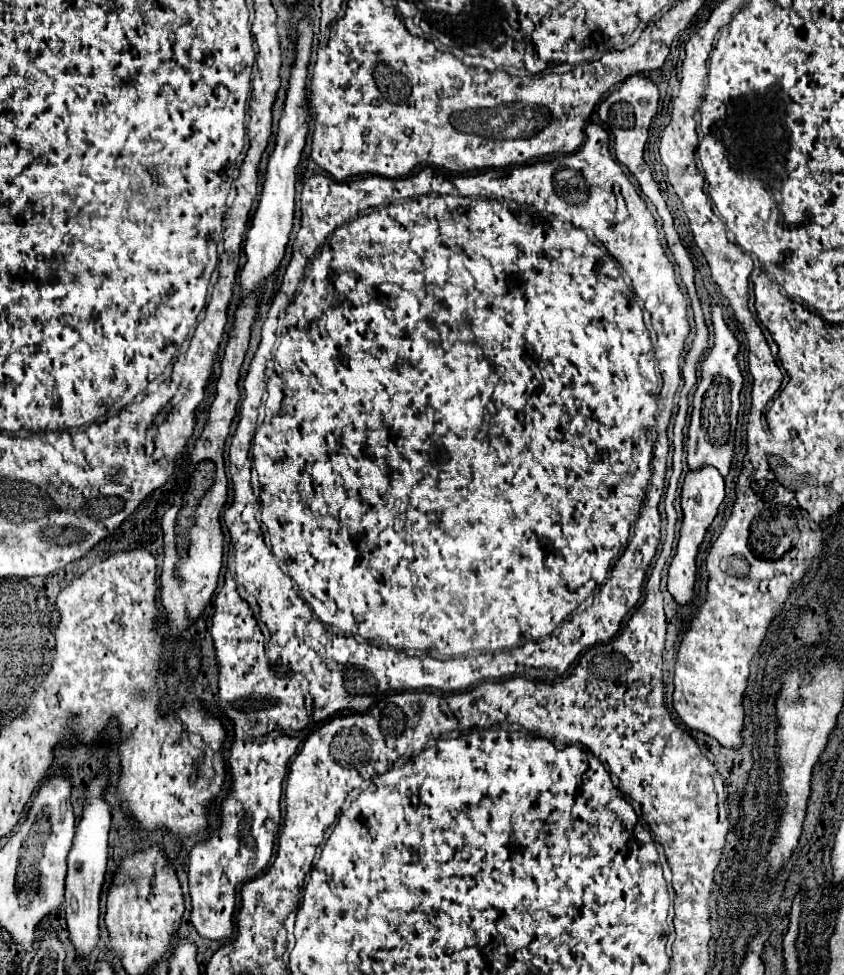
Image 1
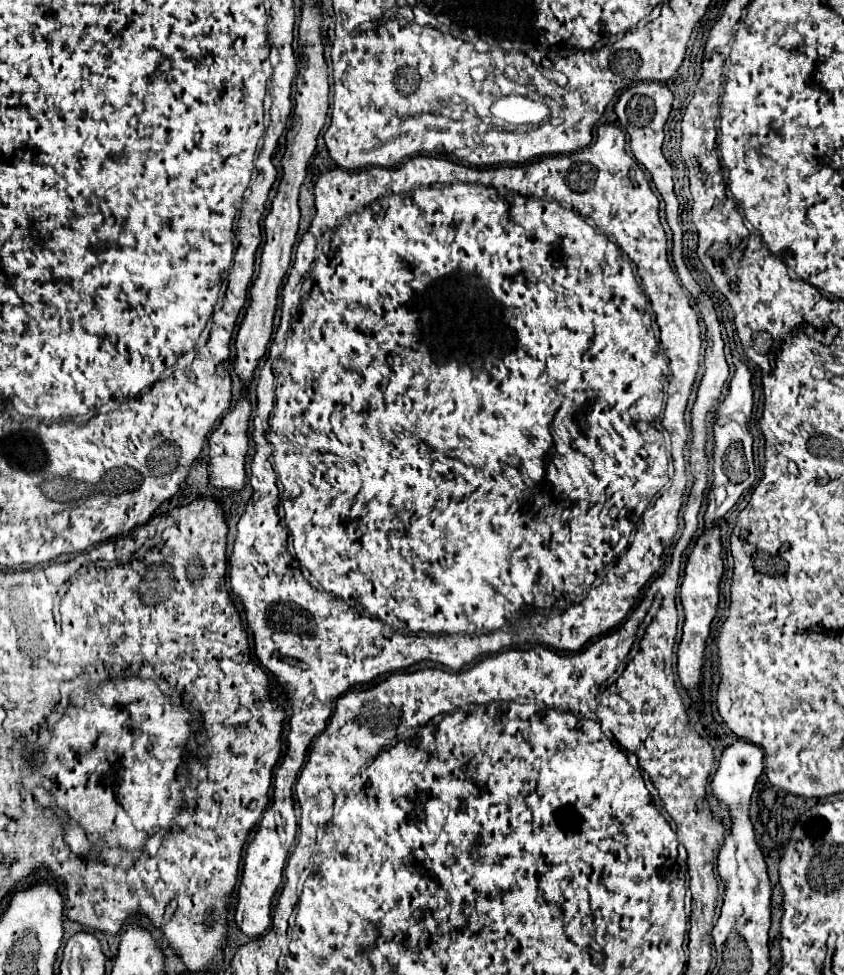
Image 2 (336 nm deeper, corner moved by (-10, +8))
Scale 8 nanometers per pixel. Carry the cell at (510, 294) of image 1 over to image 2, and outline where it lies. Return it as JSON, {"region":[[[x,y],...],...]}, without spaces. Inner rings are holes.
{"region":[[[603,124],[603,125],[601,125],[601,126],[599,126],[599,130],[597,130],[597,138],[595,138],[595,142],[593,142],[593,144],[591,144],[591,146],[587,146],[587,148],[583,148],[583,150],[581,150],[581,152],[573,152],[573,154],[567,154],[567,156],[551,156],[551,158],[541,158],[541,160],[537,160],[537,162],[529,162],[529,166],[525,166],[525,180],[523,180],[523,182],[521,182],[521,186],[517,186],[517,184],[513,184],[513,182],[509,182],[509,184],[505,184],[505,168],[509,168],[509,166],[499,166],[499,168],[471,168],[471,166],[463,166],[463,164],[455,164],[455,162],[449,162],[449,160],[448,160],[448,159],[445,159],[445,158],[435,158],[435,157],[432,157],[432,156],[423,156],[423,154],[419,154],[419,156],[413,156],[413,158],[411,158],[411,160],[407,160],[407,162],[403,162],[403,164],[399,164],[399,166],[395,166],[395,168],[391,168],[391,170],[387,170],[387,168],[382,168],[382,167],[373,167],[373,168],[363,168],[363,170],[353,170],[353,172],[351,172],[351,170],[343,170],[343,168],[335,168],[335,170],[329,170],[329,172],[323,172],[323,174],[321,174],[321,176],[319,176],[319,180],[317,180],[317,184],[315,184],[315,190],[313,190],[313,192],[315,192],[315,208],[317,208],[317,214],[315,214],[315,218],[313,218],[313,222],[311,222],[311,226],[309,226],[309,230],[307,230],[307,232],[305,232],[305,236],[303,236],[303,238],[301,238],[301,242],[299,242],[299,246],[297,246],[297,252],[295,252],[295,262],[293,262],[293,266],[291,266],[291,270],[289,270],[289,274],[287,274],[287,282],[285,282],[285,284],[287,284],[287,286],[285,286],[285,288],[283,288],[283,298],[281,298],[281,324],[283,324],[283,328],[281,328],[281,324],[279,324],[279,328],[277,328],[277,332],[275,332],[275,334],[277,334],[277,338],[275,338],[275,340],[273,340],[273,342],[271,342],[271,358],[273,358],[273,362],[271,362],[271,360],[270,360],[270,359],[267,359],[267,360],[266,360],[266,362],[265,362],[265,365],[264,365],[264,367],[263,367],[263,368],[261,368],[261,374],[259,374],[259,380],[257,380],[257,390],[255,390],[255,394],[257,394],[257,412],[255,412],[255,418],[253,418],[253,442],[255,442],[255,450],[257,450],[257,452],[255,452],[255,456],[259,456],[259,458],[255,458],[255,456],[253,456],[253,460],[251,460],[251,480],[249,480],[249,482],[251,482],[251,486],[253,486],[253,496],[251,496],[251,498],[249,498],[249,502],[247,502],[247,508],[245,508],[245,512],[243,512],[243,516],[241,516],[241,520],[239,520],[239,524],[237,524],[237,538],[235,538],[235,546],[233,546],[233,554],[231,554],[231,558],[229,558],[229,562],[231,562],[231,572],[229,572],[229,578],[231,578],[231,586],[233,586],[233,594],[235,594],[235,596],[239,596],[239,600],[241,600],[241,604],[243,604],[243,610],[245,610],[245,614],[247,614],[247,622],[249,622],[249,628],[251,628],[251,632],[253,632],[253,642],[255,642],[255,654],[257,654],[257,658],[259,658],[259,662],[261,662],[261,664],[263,664],[263,666],[265,666],[265,668],[267,668],[267,670],[269,670],[269,672],[271,672],[271,674],[273,674],[273,676],[275,676],[275,678],[277,678],[277,680],[279,680],[279,682],[281,682],[281,684],[283,684],[283,686],[285,686],[285,690],[287,690],[287,696],[289,696],[289,702],[291,702],[291,704],[293,704],[293,716],[291,716],[291,726],[289,726],[289,738],[287,738],[287,742],[289,742],[289,744],[287,744],[287,754],[285,754],[285,756],[283,756],[283,760],[281,760],[281,766],[279,766],[279,770],[277,770],[277,772],[275,772],[275,788],[273,788],[273,804],[271,804],[271,808],[267,808],[267,810],[265,810],[265,814],[263,814],[263,820],[261,820],[261,826],[259,826],[259,832],[257,832],[257,834],[255,834],[255,838],[253,838],[253,842],[251,842],[251,844],[249,844],[249,848],[247,848],[247,854],[245,854],[245,866],[243,866],[243,882],[241,882],[241,888],[239,888],[239,900],[237,900],[237,910],[235,910],[235,922],[237,922],[237,926],[239,926],[239,930],[241,930],[241,932],[243,932],[243,934],[245,934],[245,936],[261,936],[261,934],[263,934],[263,932],[267,932],[267,930],[269,930],[269,926],[271,926],[271,900],[273,900],[273,896],[275,896],[275,892],[277,892],[277,888],[279,888],[279,884],[281,884],[281,880],[283,880],[283,868],[285,868],[285,862],[287,862],[287,856],[289,856],[289,850],[291,850],[291,846],[293,846],[293,842],[295,842],[295,832],[297,832],[297,818],[295,818],[295,808],[293,808],[293,786],[295,786],[295,780],[297,780],[297,772],[299,772],[299,770],[301,770],[301,766],[303,766],[303,762],[305,762],[305,752],[307,752],[307,748],[309,748],[309,744],[311,744],[311,740],[313,740],[313,738],[315,738],[315,736],[317,736],[317,734],[321,734],[321,732],[323,732],[323,730],[325,730],[325,726],[327,726],[327,720],[329,720],[329,716],[331,716],[331,708],[333,708],[333,704],[335,704],[335,700],[337,700],[337,698],[339,698],[339,696],[343,696],[343,694],[345,694],[345,692],[347,692],[347,690],[349,690],[349,688],[353,688],[353,686],[357,686],[357,684],[367,684],[367,682],[371,682],[371,680],[375,680],[375,678],[379,678],[379,676],[383,676],[383,674],[393,674],[393,672],[397,672],[397,670],[403,670],[403,668],[409,668],[409,666],[411,666],[411,664],[415,664],[415,662],[419,662],[419,660],[433,660],[433,662],[439,662],[439,664],[443,664],[443,666],[449,666],[449,668],[451,668],[451,670],[455,670],[455,672],[457,672],[457,670],[461,670],[461,668],[463,668],[463,666],[467,666],[467,664],[471,664],[471,662],[473,662],[473,658],[477,658],[477,656],[481,656],[481,654],[485,654],[485,652],[499,652],[499,650],[501,650],[501,648],[503,648],[503,646],[513,646],[513,644],[515,644],[515,636],[509,636],[509,634],[507,634],[507,632],[519,632],[519,630],[521,630],[521,628],[525,628],[525,626],[527,626],[527,642],[537,642],[537,644],[545,644],[545,646],[549,646],[549,648],[555,648],[555,650],[559,650],[559,652],[577,652],[577,650],[581,650],[581,648],[583,648],[583,646],[585,646],[585,644],[587,644],[587,642],[589,642],[589,640],[591,640],[591,638],[593,638],[593,636],[601,636],[601,634],[605,634],[605,632],[609,632],[609,630],[611,630],[611,628],[615,628],[615,626],[619,626],[619,624],[621,624],[621,622],[623,622],[623,620],[625,620],[625,616],[627,616],[627,614],[629,614],[629,610],[631,610],[631,608],[633,608],[633,606],[635,606],[635,601],[636,601],[636,600],[637,600],[637,596],[639,596],[639,592],[642,592],[642,589],[643,589],[643,587],[644,587],[644,586],[645,586],[645,584],[646,584],[646,583],[647,583],[647,582],[649,582],[649,580],[650,580],[650,578],[651,578],[651,576],[653,576],[653,574],[655,574],[655,572],[657,572],[657,570],[659,570],[659,568],[661,568],[661,564],[663,564],[663,562],[661,562],[661,558],[663,558],[663,544],[673,544],[673,536],[675,536],[675,532],[677,532],[677,528],[679,528],[679,510],[681,510],[681,506],[683,506],[683,502],[685,502],[685,492],[687,492],[687,486],[689,486],[689,474],[687,474],[687,472],[685,472],[685,466],[687,466],[687,462],[685,462],[685,454],[683,454],[683,450],[685,450],[685,444],[687,444],[687,438],[689,438],[689,434],[687,434],[687,426],[685,426],[685,408],[687,408],[687,402],[689,402],[689,396],[691,396],[691,390],[693,390],[693,384],[695,384],[695,378],[697,378],[697,374],[699,374],[699,356],[701,356],[701,328],[699,328],[699,316],[697,316],[697,310],[695,310],[695,306],[693,306],[693,304],[691,304],[691,300],[689,300],[689,296],[687,296],[687,294],[685,294],[685,292],[683,292],[683,288],[681,288],[681,284],[679,284],[679,280],[677,280],[677,276],[675,276],[675,272],[673,272],[673,270],[671,270],[671,266],[669,266],[669,260],[667,260],[667,238],[665,238],[665,230],[663,230],[663,226],[661,226],[661,222],[659,222],[659,200],[657,200],[657,196],[655,196],[655,194],[653,194],[653,190],[651,190],[651,186],[649,186],[649,182],[648,182],[648,180],[647,180],[647,178],[645,178],[645,174],[644,174],[644,172],[643,172],[643,170],[641,170],[641,168],[639,168],[639,164],[637,164],[637,160],[635,160],[635,158],[633,158],[633,156],[631,156],[631,154],[629,154],[629,152],[627,152],[627,148],[625,148],[625,146],[627,146],[627,144],[625,144],[625,133],[624,133],[624,131],[623,131],[623,130],[622,130],[622,129],[620,129],[620,128],[619,128],[619,127],[617,127],[617,126],[615,126],[615,125],[613,125],[613,124]],[[501,168],[503,168],[503,170],[501,170]],[[451,184],[452,184],[452,185],[451,185]],[[507,186],[511,186],[511,188],[513,188],[513,186],[517,186],[517,188],[513,188],[513,190],[511,190],[511,189],[508,189],[508,188],[507,188]],[[415,188],[423,188],[423,190],[417,190],[417,192],[415,192]],[[515,190],[519,190],[519,192],[523,192],[523,190],[525,190],[525,192],[527,192],[527,196],[524,196],[524,195],[523,195],[523,194],[519,194],[519,192],[517,192],[517,193],[516,193],[516,192],[515,192]],[[390,194],[399,194],[399,196],[386,196],[386,195],[390,195]],[[529,196],[537,196],[537,198],[529,198]],[[382,197],[383,197],[383,200],[379,200],[379,199],[380,199],[380,198],[382,198]],[[548,198],[551,198],[551,199],[548,199]],[[373,200],[375,200],[375,204],[371,204],[371,202],[373,202]],[[556,200],[557,200],[557,201],[556,201]],[[367,204],[371,204],[371,208],[363,208],[363,206],[367,206]],[[559,204],[563,204],[563,206],[565,206],[565,208],[563,208],[563,206],[559,206]],[[359,208],[363,208],[363,212],[357,212],[357,210],[359,210]],[[353,212],[355,212],[355,216],[351,216],[351,214],[353,214]],[[579,214],[581,214],[581,216],[579,216]],[[582,216],[583,216],[583,217],[582,217]],[[343,218],[347,218],[347,220],[343,220]],[[583,218],[585,218],[585,220],[583,220]],[[339,220],[343,220],[343,224],[339,224]],[[443,222],[445,222],[445,224],[443,224]],[[335,224],[337,224],[337,226],[335,226]],[[331,228],[333,228],[333,230],[331,230]],[[327,230],[331,230],[331,232],[327,232]],[[599,230],[601,230],[601,232],[599,232]],[[325,232],[327,232],[327,236],[323,236],[323,234],[325,234]],[[603,232],[607,232],[607,234],[603,234]],[[321,238],[323,238],[323,244],[319,244],[319,240],[321,240]],[[614,238],[615,238],[615,241],[614,241]],[[616,242],[617,242],[617,244],[619,244],[619,246],[618,246],[618,245],[617,245],[617,244],[616,244]],[[317,244],[319,244],[319,256],[315,256],[315,248],[317,248]],[[621,248],[623,248],[623,250],[625,250],[625,252],[627,252],[627,254],[626,254],[626,253],[625,253],[625,252],[623,252],[623,250],[621,250]],[[628,256],[629,256],[629,257],[628,257]],[[629,258],[631,258],[631,260],[633,260],[633,262],[635,262],[635,264],[633,264],[633,262],[632,262],[632,261],[631,261],[631,260],[630,260],[630,259],[629,259]],[[313,262],[315,262],[315,264],[313,264]],[[311,264],[313,264],[313,268],[311,268]],[[636,266],[637,266],[637,268],[636,268]],[[632,267],[633,267],[633,268],[632,268]],[[637,272],[639,272],[639,276],[641,276],[641,279],[640,279],[640,277],[639,277],[639,278],[638,278],[638,279],[637,279],[637,278],[636,278],[636,277],[635,277],[635,276],[638,276],[638,273],[637,273]],[[309,274],[311,274],[311,276],[309,276]],[[305,278],[307,278],[307,280],[305,280]],[[299,284],[301,284],[301,290],[299,290]],[[641,284],[643,284],[643,289],[642,289],[642,287],[641,287]],[[644,292],[645,292],[645,293],[644,293]],[[646,294],[647,294],[647,295],[646,295]],[[648,296],[649,296],[649,298],[648,298]],[[297,300],[299,300],[299,302],[297,302]],[[649,300],[651,300],[651,304],[650,304],[650,301],[649,301]],[[295,304],[297,304],[297,306],[295,306]],[[652,308],[653,308],[653,310],[652,310]],[[652,311],[653,311],[653,312],[655,312],[655,316],[657,316],[657,322],[659,322],[659,328],[661,328],[661,342],[663,342],[663,346],[665,346],[665,352],[667,352],[667,355],[666,355],[666,354],[665,354],[665,352],[664,352],[664,348],[663,348],[663,346],[662,346],[662,345],[661,345],[661,342],[660,342],[660,329],[659,329],[659,336],[656,336],[656,335],[655,335],[655,333],[654,333],[654,331],[653,331],[653,329],[652,329],[652,322],[653,322],[653,321],[656,321],[656,320],[655,320],[655,316],[654,316],[654,314],[653,314],[653,312],[652,312]],[[449,352],[451,352],[451,354],[449,354]],[[667,356],[669,356],[669,359],[668,359],[668,357],[667,357]],[[668,363],[669,363],[669,365],[668,365]],[[670,368],[671,368],[671,370],[670,370]],[[272,370],[273,370],[273,373],[272,373]],[[274,376],[275,376],[275,379],[274,379]],[[670,378],[671,378],[671,380],[670,380]],[[274,382],[275,382],[275,387],[274,387]],[[668,383],[669,383],[669,386],[667,386],[667,385],[668,385]],[[666,388],[667,388],[667,402],[666,402],[666,394],[665,394],[665,390],[666,390]],[[274,391],[275,391],[275,395],[274,395]],[[274,397],[275,397],[275,406],[274,406]],[[664,408],[665,408],[665,412],[663,412],[663,410],[664,410]],[[272,409],[273,409],[273,412],[271,412],[271,411],[272,411]],[[270,412],[271,412],[271,416],[269,416],[269,414],[270,414]],[[662,414],[663,414],[663,425],[662,425],[662,423],[661,423],[661,419],[662,419]],[[267,416],[269,416],[269,442],[271,442],[271,444],[273,444],[273,466],[275,466],[275,470],[273,470],[273,466],[271,466],[271,462],[269,462],[269,454],[271,454],[271,446],[269,446],[269,444],[267,444],[267,440],[265,440],[265,434],[263,434],[263,432],[265,432],[265,430],[267,430]],[[663,426],[665,426],[665,429],[664,429],[664,427],[663,427]],[[666,430],[667,430],[667,431],[666,431]],[[665,448],[666,448],[666,450],[665,450]],[[667,453],[668,453],[668,456],[669,456],[669,457],[668,457],[668,460],[667,460]],[[672,456],[673,456],[673,458],[672,458]],[[672,460],[673,460],[673,463],[672,463]],[[571,464],[575,464],[575,468],[571,468]],[[667,464],[668,464],[668,470],[667,470]],[[673,464],[675,464],[675,474],[673,474],[673,469],[674,469],[674,467],[673,467]],[[275,472],[277,472],[277,476],[279,476],[279,478],[281,478],[281,482],[283,482],[283,488],[285,488],[285,490],[283,490],[283,508],[285,508],[285,520],[287,520],[287,528],[289,528],[289,530],[291,530],[291,534],[293,534],[293,540],[295,540],[295,556],[297,556],[297,560],[299,560],[299,564],[301,564],[301,566],[305,566],[305,568],[307,568],[307,570],[309,570],[309,572],[311,572],[311,574],[313,574],[313,576],[315,576],[315,580],[317,580],[317,582],[319,582],[319,584],[321,584],[321,586],[323,586],[323,588],[313,588],[313,586],[311,586],[311,584],[309,584],[309,580],[307,580],[307,578],[305,578],[305,576],[303,576],[303,574],[301,574],[301,568],[299,568],[299,566],[297,566],[297,562],[295,562],[295,558],[293,558],[293,556],[291,556],[291,552],[289,552],[289,548],[287,548],[287,528],[285,528],[285,526],[283,526],[283,520],[281,520],[281,512],[279,512],[279,506],[281,506],[281,496],[279,496],[279,488],[277,488],[277,484],[275,484],[275,480],[277,480],[277,476],[275,476]],[[672,476],[673,476],[673,480],[672,480]],[[669,480],[670,480],[670,481],[669,481]],[[667,482],[669,482],[669,484],[668,484],[668,486],[666,486],[666,487],[664,487],[664,488],[663,488],[663,486],[665,486],[665,484],[667,484]],[[672,482],[673,482],[673,484],[672,484]],[[661,488],[663,488],[663,489],[662,489],[662,490],[661,490]],[[569,492],[571,492],[571,494],[569,494]],[[657,492],[659,492],[659,493],[658,493],[658,494],[657,494]],[[655,494],[657,494],[657,495],[656,495],[656,496],[655,496]],[[653,496],[655,496],[655,497],[654,497],[654,499],[653,499]],[[656,499],[657,499],[657,500],[656,500]],[[577,500],[579,500],[579,502],[577,502]],[[649,502],[650,502],[650,503],[649,503]],[[654,502],[655,502],[655,504],[654,504]],[[647,504],[649,504],[649,505],[648,505],[648,507],[647,507]],[[652,505],[653,505],[653,506],[652,506]],[[649,507],[651,507],[651,508],[649,508]],[[645,508],[646,508],[646,509],[647,509],[647,508],[649,508],[649,510],[647,510],[647,512],[645,512],[645,511],[646,511],[646,509],[645,509]],[[577,512],[579,512],[579,516],[577,516]],[[644,512],[645,512],[645,514],[644,514]],[[642,516],[643,516],[643,518],[641,518],[641,517],[642,517]],[[640,519],[641,519],[641,522],[639,522],[639,521],[640,521]],[[638,522],[639,522],[639,526],[637,526],[637,524],[638,524]],[[636,526],[637,526],[637,532],[635,532],[635,530],[636,530]],[[629,534],[630,534],[630,537],[629,537]],[[634,534],[635,534],[635,536],[634,536]],[[632,541],[633,541],[633,542],[632,542]],[[627,542],[628,542],[628,546],[627,546]],[[625,546],[627,546],[627,548],[626,548],[626,550],[625,550]],[[623,550],[625,550],[625,552],[623,552]],[[621,552],[623,552],[623,554],[621,554]],[[619,554],[621,554],[621,556],[619,556]],[[617,556],[619,556],[619,558],[617,558]],[[615,558],[617,558],[617,560],[615,560]],[[613,560],[615,560],[615,562],[613,562]],[[611,562],[613,562],[613,566],[611,566],[611,568],[609,568],[609,570],[607,570],[607,572],[605,572],[605,576],[603,576],[603,580],[601,580],[601,584],[599,584],[599,586],[597,586],[597,588],[591,588],[591,584],[593,584],[593,582],[595,582],[595,578],[597,578],[597,576],[599,576],[599,574],[601,574],[601,572],[603,572],[603,570],[605,570],[605,566],[607,566],[607,564],[611,564]],[[567,604],[573,604],[573,606],[569,606],[569,608],[567,608]],[[561,610],[563,610],[563,612],[561,612]],[[257,612],[261,612],[261,614],[257,614]],[[555,612],[557,612],[557,614],[555,614]],[[553,614],[555,614],[555,616],[553,616]],[[549,616],[551,616],[551,620],[547,620],[547,618],[549,618]],[[529,624],[533,624],[533,626],[529,626]],[[493,630],[505,630],[505,634],[503,634],[503,632],[493,632]],[[485,634],[487,634],[487,636],[485,636]],[[487,638],[489,638],[489,640],[487,640]]]}

